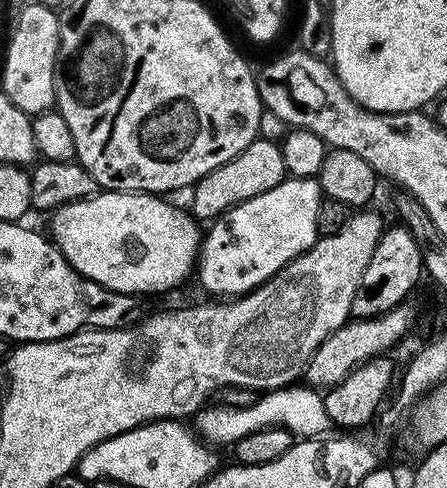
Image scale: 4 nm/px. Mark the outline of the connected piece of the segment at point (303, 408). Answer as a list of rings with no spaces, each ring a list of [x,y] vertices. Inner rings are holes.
[[[287,386],[263,391],[259,395],[262,397],[255,404],[246,404],[243,408],[203,407],[196,416],[196,431],[203,440],[214,446],[232,446],[240,438],[244,438],[244,434],[252,434],[265,428],[287,428],[298,438],[318,438],[329,433],[332,425],[323,393],[309,386],[298,387]]]

